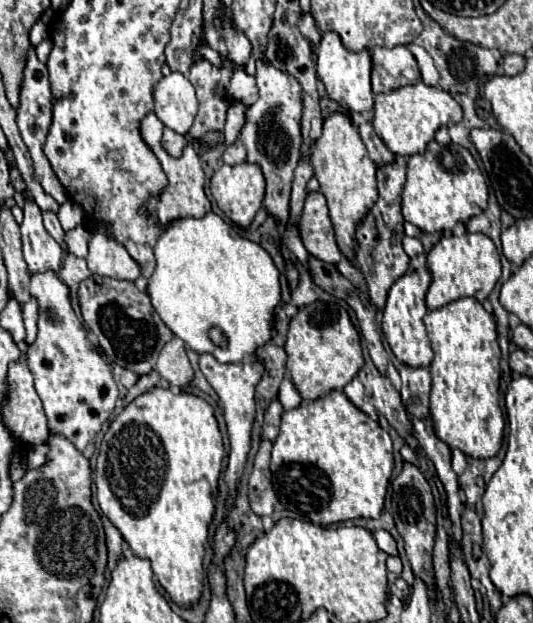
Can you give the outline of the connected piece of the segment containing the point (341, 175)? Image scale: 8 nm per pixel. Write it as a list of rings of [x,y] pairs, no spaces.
[[[332,112],[324,120],[322,136],[312,146],[314,176],[320,182],[320,192],[328,200],[330,218],[334,222],[336,242],[350,260],[354,260],[354,230],[356,224],[366,216],[370,206],[376,202],[376,164],[366,156],[366,146],[358,136],[358,128],[344,112]]]

